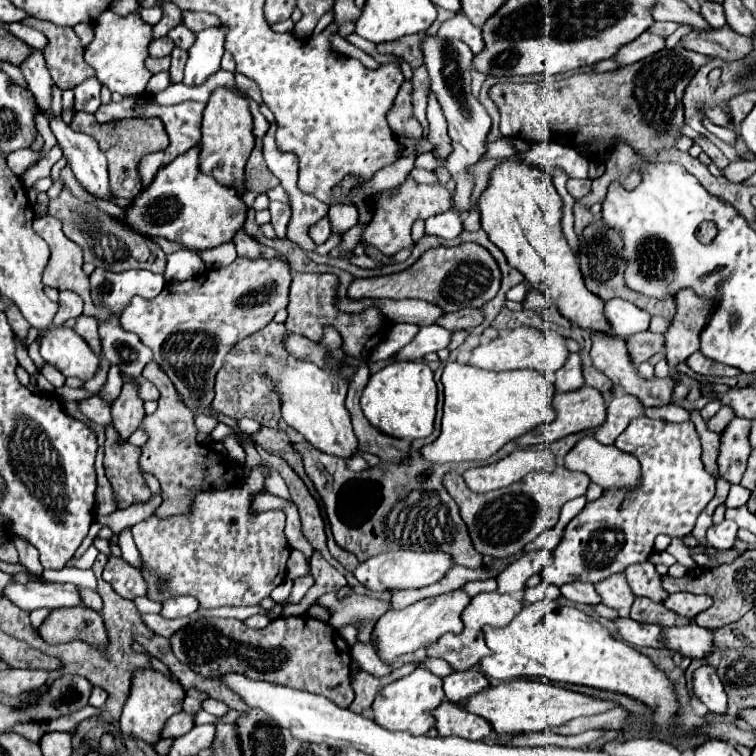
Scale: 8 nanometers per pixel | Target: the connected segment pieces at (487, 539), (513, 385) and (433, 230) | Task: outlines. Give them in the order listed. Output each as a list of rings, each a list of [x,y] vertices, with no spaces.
[[[560,463],[552,475],[532,471],[522,481],[512,483],[510,487],[488,491],[482,495],[470,491],[464,483],[464,477],[456,471],[448,471],[442,479],[442,485],[458,503],[460,517],[468,527],[468,535],[476,551],[488,557],[508,557],[512,553],[518,553],[526,543],[534,541],[546,529],[554,527],[560,517],[562,505],[574,497],[586,495],[590,479],[584,473],[568,471]]]
[[[450,361],[442,373],[442,385],[446,405],[442,433],[432,445],[422,447],[422,457],[432,463],[486,461],[506,443],[556,419],[556,411],[552,407],[556,393],[554,383],[536,369],[490,373],[472,365]]]
[[[446,211],[442,215],[434,215],[426,221],[426,235],[436,235],[442,239],[454,239],[464,231],[462,219],[456,211]]]

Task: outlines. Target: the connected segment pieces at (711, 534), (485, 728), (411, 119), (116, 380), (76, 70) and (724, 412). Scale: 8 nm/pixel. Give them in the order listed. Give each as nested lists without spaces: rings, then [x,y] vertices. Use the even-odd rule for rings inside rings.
[[[722,521],[720,525],[712,525],[708,529],[708,543],[714,549],[732,549],[736,543],[738,525],[734,521]]]
[[[444,701],[440,707],[434,709],[434,727],[440,737],[458,735],[470,741],[482,741],[492,733],[492,727],[482,717],[476,717],[468,711],[462,711],[456,703]]]
[[[406,81],[398,91],[398,97],[388,111],[388,123],[398,137],[406,137],[410,141],[422,139],[422,127],[412,113],[412,83]]]
[[[111,365],[104,389],[100,391],[100,397],[108,403],[108,401],[112,401],[112,399],[116,399],[120,395],[122,386],[123,381],[118,365]]]
[[[26,17],[22,21],[38,31],[42,31],[48,39],[48,47],[44,47],[46,67],[58,89],[74,89],[86,79],[94,77],[92,67],[84,63],[84,47],[76,37],[72,27],[58,27],[50,21],[42,21],[36,17]]]
[[[722,407],[710,421],[708,421],[708,429],[710,431],[716,431],[716,433],[720,433],[724,427],[726,427],[726,423],[730,421],[734,417],[734,413],[732,413],[732,409],[730,407]]]

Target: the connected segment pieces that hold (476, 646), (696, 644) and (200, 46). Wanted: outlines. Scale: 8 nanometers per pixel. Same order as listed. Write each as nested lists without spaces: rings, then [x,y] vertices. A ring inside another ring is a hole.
[[[498,591],[480,593],[472,597],[470,605],[464,609],[464,615],[462,615],[464,631],[460,631],[460,635],[442,635],[436,643],[432,643],[432,647],[426,647],[426,657],[444,659],[454,671],[468,671],[474,665],[478,665],[480,659],[492,653],[484,641],[484,627],[486,625],[506,627],[520,611],[522,611],[522,601],[516,595],[500,595]]]
[[[686,623],[686,625],[674,625],[664,629],[666,635],[666,645],[682,653],[690,659],[704,659],[714,651],[714,639],[712,631],[698,627],[696,623]]]
[[[212,27],[196,33],[196,43],[188,51],[188,63],[184,69],[182,83],[200,85],[208,75],[220,69],[220,59],[224,55],[226,27]]]

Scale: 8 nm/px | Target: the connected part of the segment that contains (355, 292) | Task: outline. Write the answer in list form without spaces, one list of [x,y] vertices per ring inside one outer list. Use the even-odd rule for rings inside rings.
[[[462,243],[458,247],[430,249],[428,253],[424,253],[424,257],[420,257],[410,269],[402,273],[372,279],[354,279],[346,295],[350,299],[422,299],[438,305],[444,313],[454,313],[466,307],[480,309],[498,293],[498,289],[500,269],[494,257],[476,243]]]

